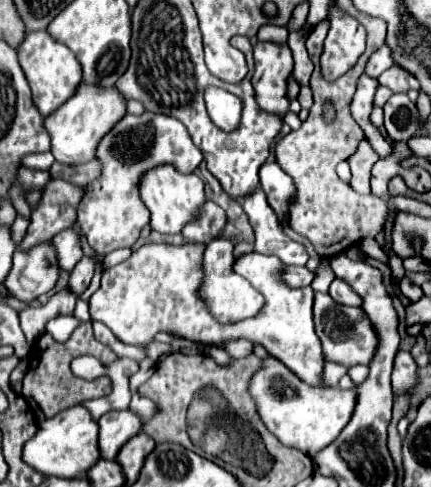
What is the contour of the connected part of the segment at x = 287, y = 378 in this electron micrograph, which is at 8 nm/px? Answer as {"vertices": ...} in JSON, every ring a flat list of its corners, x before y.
{"vertices":[[267,354,261,358,261,370,255,372,249,382,249,396,253,398,263,424,279,438,281,444,313,456,331,444,349,422,357,394,355,390,309,386,301,382,289,368,285,368,281,360,275,360,271,354]]}

